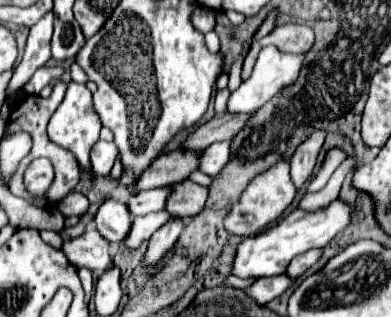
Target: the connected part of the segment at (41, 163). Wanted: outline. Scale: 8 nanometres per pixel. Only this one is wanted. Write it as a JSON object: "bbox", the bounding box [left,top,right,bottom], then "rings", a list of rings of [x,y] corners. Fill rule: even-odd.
{"bbox":[23,159,53,209],"rings":[[[35,159],[29,163],[23,183],[27,187],[27,193],[31,197],[35,197],[31,201],[31,205],[39,207],[39,209],[47,209],[49,201],[47,201],[47,191],[53,183],[53,167],[47,159]]]}

